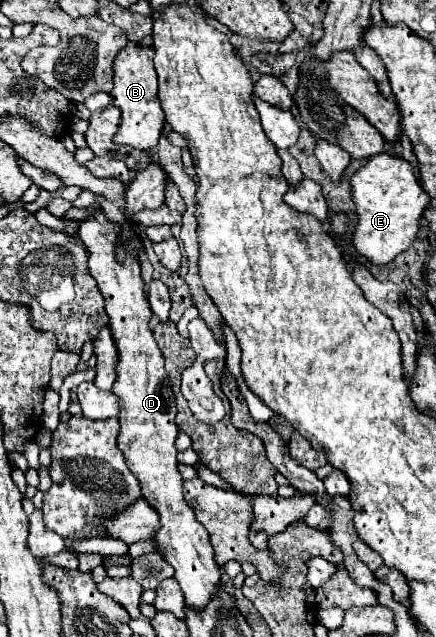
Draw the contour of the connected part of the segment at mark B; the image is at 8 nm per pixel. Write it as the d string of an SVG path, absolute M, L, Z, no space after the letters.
M128 43L122 53L118 53L116 59L116 71L114 71L114 89L110 91L112 103L122 111L118 131L114 135L114 143L118 145L130 145L140 151L154 149L158 143L158 137L164 129L164 111L160 107L158 99L158 77L154 69L154 49L152 47L140 47L136 43Z

